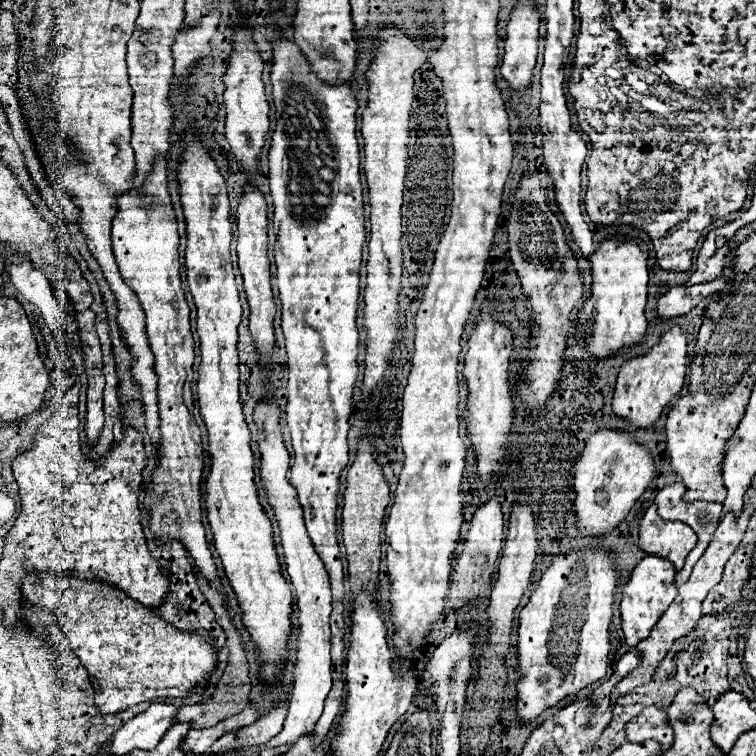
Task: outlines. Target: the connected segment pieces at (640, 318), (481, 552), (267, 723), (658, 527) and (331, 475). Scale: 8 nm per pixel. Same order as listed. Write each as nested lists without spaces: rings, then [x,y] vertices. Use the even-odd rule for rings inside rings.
[[[617,234],[607,236],[605,240],[601,240],[599,248],[593,252],[593,256],[589,256],[589,264],[591,264],[591,274],[593,274],[593,284],[591,284],[591,296],[585,302],[585,306],[579,312],[579,322],[581,322],[581,332],[589,332],[591,338],[587,342],[587,350],[591,356],[595,358],[607,358],[611,354],[615,354],[619,348],[623,346],[633,346],[637,342],[641,342],[641,338],[645,336],[647,330],[647,318],[643,314],[645,310],[645,302],[647,302],[647,282],[649,282],[649,272],[647,272],[647,254],[631,240],[619,240]]]
[[[493,496],[489,502],[481,504],[473,518],[471,528],[467,532],[467,538],[463,542],[463,550],[457,556],[457,566],[453,566],[453,582],[447,594],[447,608],[461,608],[469,600],[477,600],[483,596],[489,596],[489,582],[495,576],[495,560],[503,548],[503,512],[497,496]]]
[[[281,698],[279,702],[273,704],[269,714],[261,716],[253,724],[241,728],[239,732],[225,732],[225,736],[221,736],[213,744],[213,748],[209,748],[209,752],[223,754],[225,750],[241,750],[249,746],[267,744],[281,730],[285,716],[287,716],[287,700]]]
[[[649,506],[639,522],[639,548],[645,550],[645,554],[657,554],[671,560],[675,570],[683,568],[695,544],[697,534],[687,524],[659,518],[655,506]]]
[[[273,40],[273,102],[275,102],[275,132],[271,138],[269,150],[269,186],[273,196],[273,228],[277,230],[275,242],[275,266],[277,266],[277,286],[279,298],[283,304],[283,334],[287,350],[287,404],[285,416],[291,432],[291,444],[295,460],[291,466],[291,484],[297,490],[297,498],[305,512],[305,526],[309,538],[323,560],[333,594],[333,612],[331,612],[331,658],[333,658],[333,688],[325,700],[325,710],[315,726],[317,746],[329,732],[333,718],[341,710],[343,700],[343,670],[345,670],[345,620],[343,620],[343,562],[337,544],[337,490],[341,470],[347,466],[347,430],[351,414],[351,396],[357,380],[357,344],[359,334],[355,326],[357,318],[357,298],[359,298],[359,268],[361,254],[365,244],[365,226],[363,226],[363,192],[359,182],[359,146],[355,136],[355,110],[357,100],[349,86],[325,86],[319,82],[307,66],[305,56],[291,40]]]

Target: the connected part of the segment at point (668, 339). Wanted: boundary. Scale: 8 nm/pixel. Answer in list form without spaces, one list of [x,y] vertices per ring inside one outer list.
[[[675,324],[643,356],[633,356],[619,368],[617,386],[613,394],[613,412],[617,416],[631,420],[639,428],[651,426],[659,418],[667,402],[671,402],[671,398],[683,388],[685,364],[687,364],[687,338],[681,326]]]

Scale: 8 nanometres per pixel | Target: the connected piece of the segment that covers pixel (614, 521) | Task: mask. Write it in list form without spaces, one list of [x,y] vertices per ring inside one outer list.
[[[603,428],[591,434],[575,466],[575,512],[581,536],[603,536],[619,526],[635,500],[655,478],[653,454],[647,446],[639,444],[633,434],[615,428]]]

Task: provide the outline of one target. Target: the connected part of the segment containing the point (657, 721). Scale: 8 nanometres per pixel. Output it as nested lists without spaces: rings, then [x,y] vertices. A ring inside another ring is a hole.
[[[655,706],[645,708],[633,720],[625,724],[625,736],[629,742],[643,742],[643,740],[657,740],[663,748],[669,748],[673,742],[673,730],[667,724],[665,710]]]

